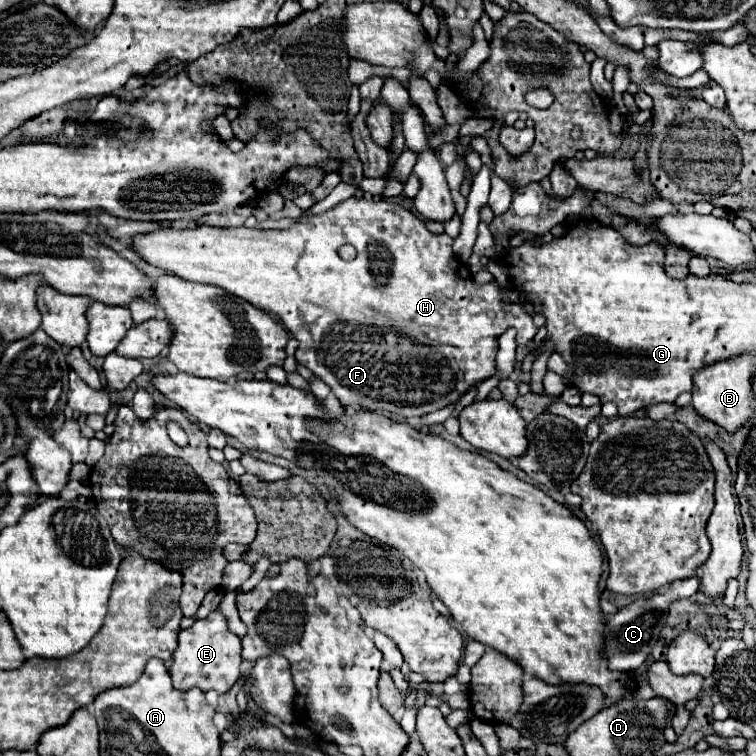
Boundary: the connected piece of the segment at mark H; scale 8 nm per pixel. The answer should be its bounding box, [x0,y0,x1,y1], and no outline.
[132,197,538,385]

